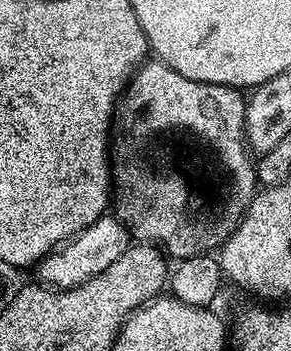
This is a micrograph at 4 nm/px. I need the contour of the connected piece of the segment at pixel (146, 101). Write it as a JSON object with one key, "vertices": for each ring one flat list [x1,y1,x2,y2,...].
{"vertices":[[156,59,146,60,145,64,138,69,119,101,121,138,118,141,116,138,115,160,111,165,111,213,117,220,124,223,126,231,134,242,148,243,160,249,169,259,203,257,220,250,226,239,241,226,247,207,259,192,257,167,245,144,245,102,246,98,242,90,234,89,231,85,199,83,195,79,187,79,187,75,179,75,179,71]]}

